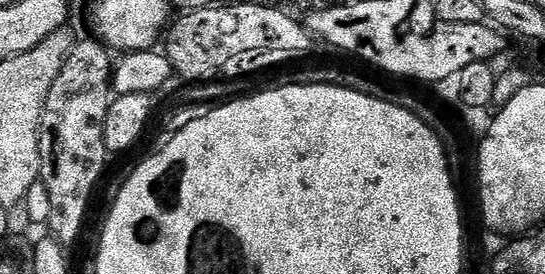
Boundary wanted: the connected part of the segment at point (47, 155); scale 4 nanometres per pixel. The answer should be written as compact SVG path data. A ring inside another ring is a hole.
M95 38L77 39L72 45L66 62L54 82L44 107L44 117L40 119L40 180L50 190L50 218L47 227L52 228L51 235L65 246L71 246L84 228L84 219L88 216L88 207L92 204L92 195L104 176L104 167L108 164L110 153L106 146L106 114L114 99L112 73L114 56L107 44Z

